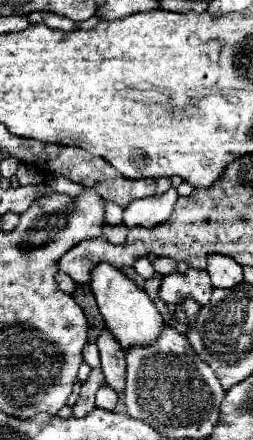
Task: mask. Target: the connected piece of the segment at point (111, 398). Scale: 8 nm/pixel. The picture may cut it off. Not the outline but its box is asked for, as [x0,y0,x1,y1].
[96,385,118,411]

